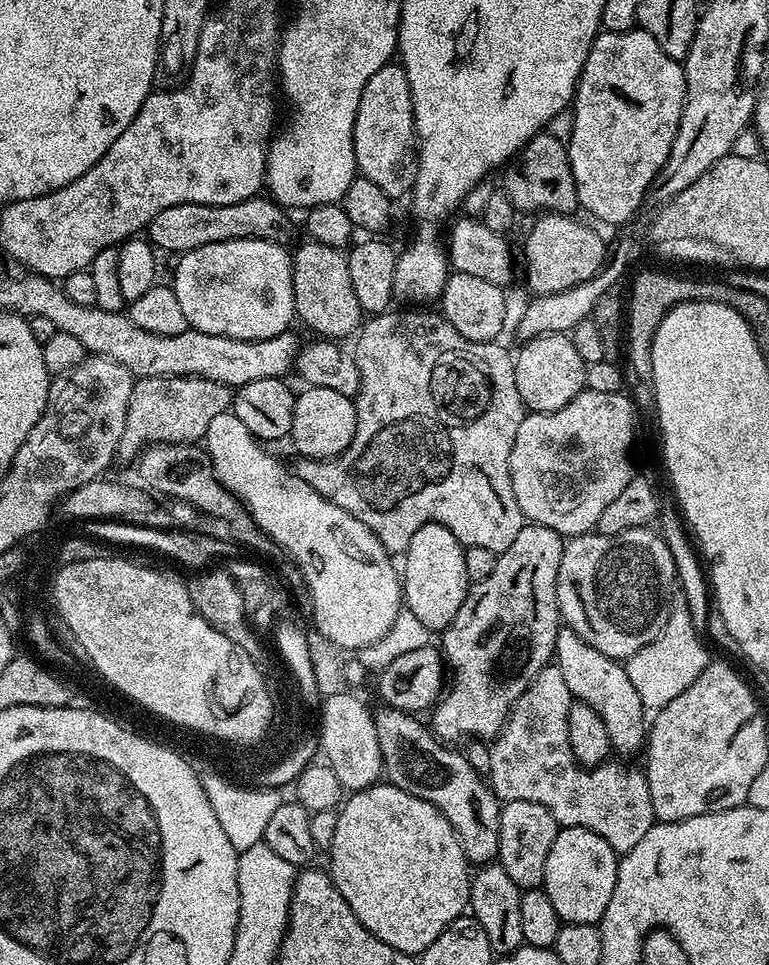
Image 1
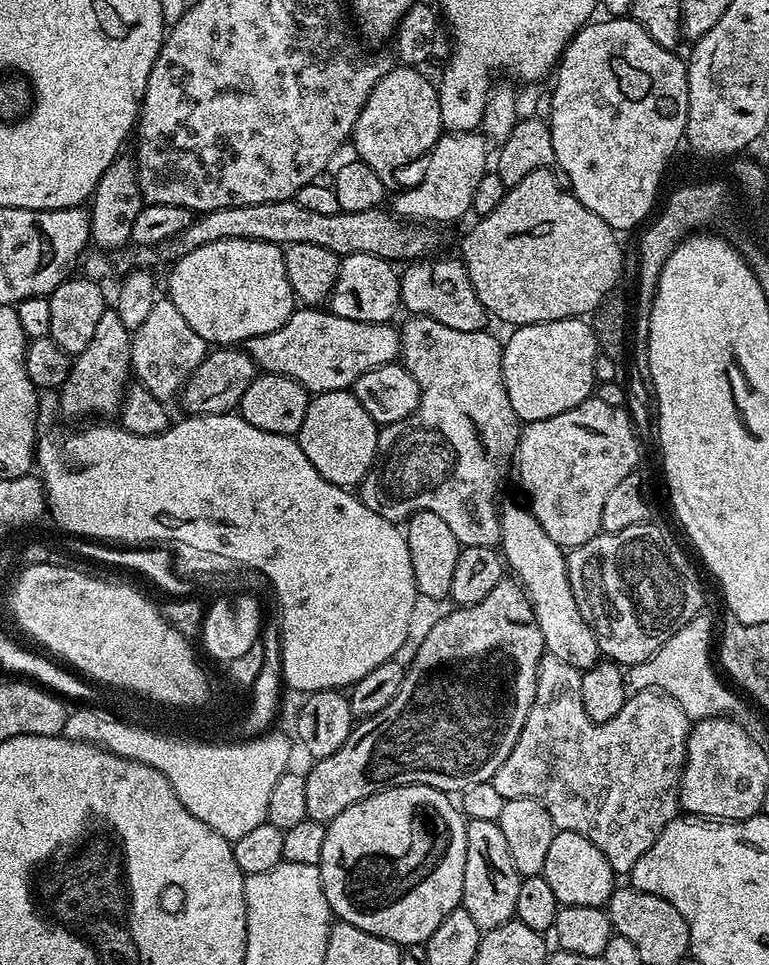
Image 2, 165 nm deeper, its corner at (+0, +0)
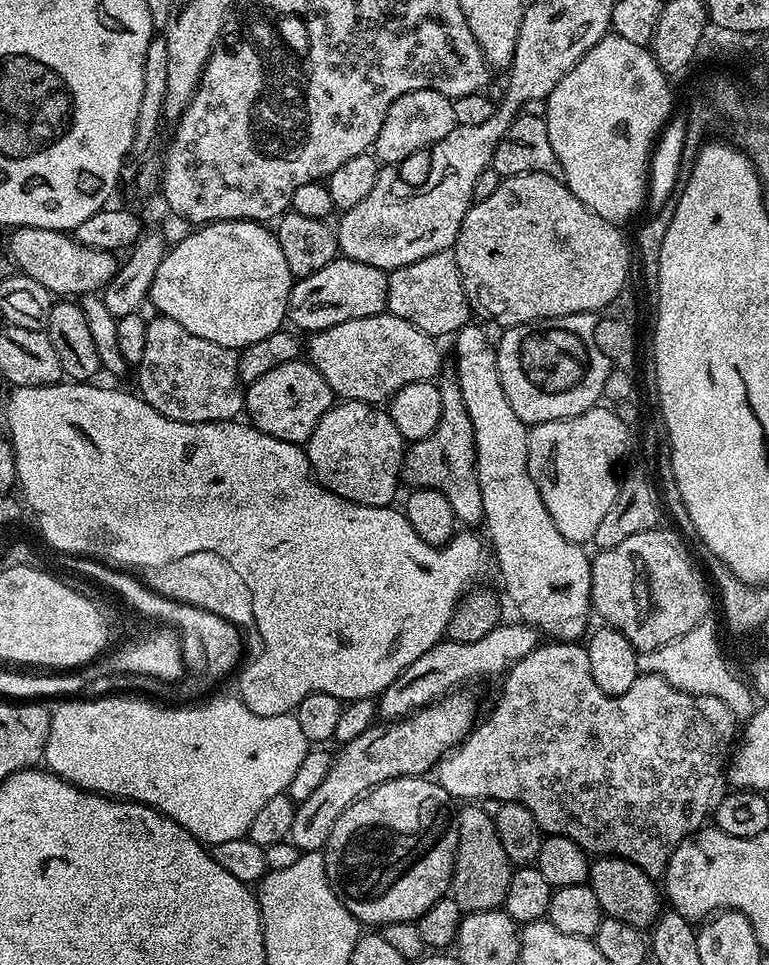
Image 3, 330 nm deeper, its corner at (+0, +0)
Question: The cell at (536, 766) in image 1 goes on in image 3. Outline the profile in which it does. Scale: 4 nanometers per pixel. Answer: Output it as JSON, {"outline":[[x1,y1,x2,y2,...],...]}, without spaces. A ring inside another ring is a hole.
{"outline":[[580,642,543,643,526,658,522,658,508,669,502,683,504,683,504,689,501,690,500,697,497,698,496,705,492,708,492,713,481,724,479,721,473,727,472,732,461,742,459,748,445,756,436,765,434,776,438,783,453,797,465,796,468,799,465,801,468,802,496,800,495,802,526,806,534,814,541,833,570,838,585,852,595,854,600,858,621,856,623,860,634,862,634,866,641,868,648,876,663,877,674,850,678,850,682,841,696,835,701,828,705,827,707,820,704,819,707,816,709,819,710,813,713,811,714,801,717,799,716,787,720,784,720,776,722,780,725,775,726,765,730,760,730,749,738,736,738,718,730,710,730,706,726,706,726,702,713,696,691,696,688,692,670,686,670,682,666,682,660,676,643,674,637,676,634,686,630,686,630,690,626,690,626,694,608,696,598,688,598,682,594,682,594,674,590,674,588,649]]}

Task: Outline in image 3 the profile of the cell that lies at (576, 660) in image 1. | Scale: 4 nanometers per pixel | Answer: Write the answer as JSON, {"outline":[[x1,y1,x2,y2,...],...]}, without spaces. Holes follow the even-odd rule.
{"outline":[[470,322,461,332,456,333,454,343,456,343,456,373,454,374,460,385,460,393,474,430,476,473,478,486,482,486,484,511,482,524,483,527,488,527,487,539,494,553,495,567,496,564,500,567,504,588,508,591,517,614,520,615,517,617,523,623,531,624,546,636,550,635,547,637,555,638,560,642,579,641,589,631,588,612,590,616,593,611,592,561,589,553,584,553,585,549,581,545,562,538,558,526,554,526,554,518,550,518,550,510,546,510,546,502,542,502,542,494,538,494,538,486,530,474,528,465,529,425,524,424,522,418,518,418,518,414,514,414,514,406,510,406,510,398,506,398,506,390,502,390,494,340,488,337,486,329,479,328,476,322]]}

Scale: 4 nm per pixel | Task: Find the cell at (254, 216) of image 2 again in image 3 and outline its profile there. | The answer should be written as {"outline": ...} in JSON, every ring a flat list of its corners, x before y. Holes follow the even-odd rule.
{"outline":[[14,228,7,233,6,251,23,275,42,282,56,298,79,298,99,293,116,277,118,260,113,253,78,242,75,235,45,228]]}

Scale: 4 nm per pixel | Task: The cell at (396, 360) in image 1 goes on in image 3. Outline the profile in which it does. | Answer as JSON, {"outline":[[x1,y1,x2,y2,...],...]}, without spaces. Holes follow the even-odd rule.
{"outline":[[450,378,439,385,442,394,442,418,438,426,426,438,415,441,404,453,405,481,412,488,433,488,446,494,446,502,454,510,457,521,464,526,479,525,484,518,482,510,482,486,478,486,476,473,476,443,470,414,463,402,460,385]]}

